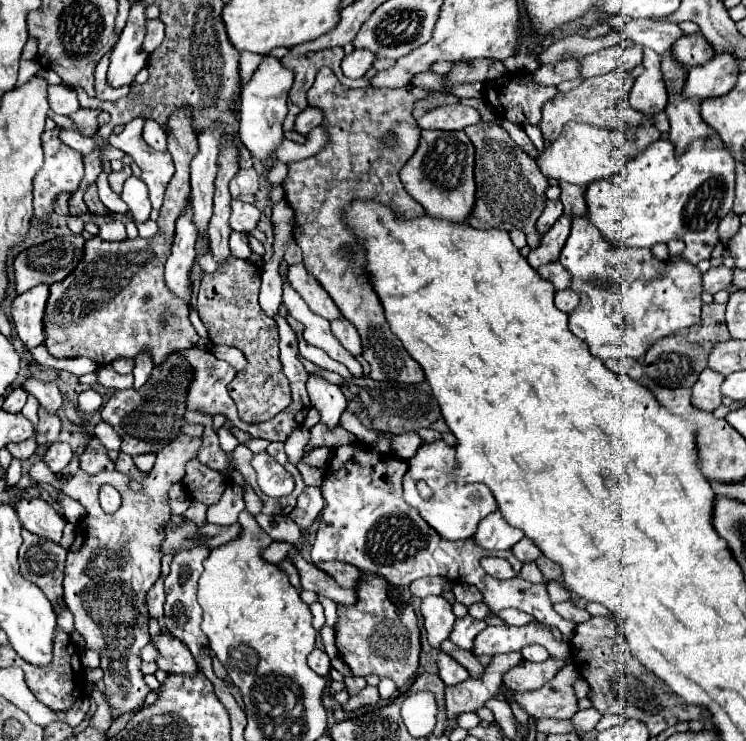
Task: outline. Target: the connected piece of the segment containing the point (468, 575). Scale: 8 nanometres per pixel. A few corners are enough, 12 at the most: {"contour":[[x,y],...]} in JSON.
{"contour":[[340,445],[312,561],[394,586],[474,585],[560,621],[544,583],[490,577],[474,539],[442,539],[402,497],[408,461]]}

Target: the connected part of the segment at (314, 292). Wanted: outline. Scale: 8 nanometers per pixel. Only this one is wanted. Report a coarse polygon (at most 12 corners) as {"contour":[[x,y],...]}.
{"contour":[[304,265],[288,269],[288,281],[316,315],[342,317],[334,301],[306,273]]}

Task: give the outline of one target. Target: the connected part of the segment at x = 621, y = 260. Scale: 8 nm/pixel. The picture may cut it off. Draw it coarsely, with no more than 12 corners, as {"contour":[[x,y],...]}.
{"contour":[[572,219],[570,331],[638,359],[700,323],[702,273]]}

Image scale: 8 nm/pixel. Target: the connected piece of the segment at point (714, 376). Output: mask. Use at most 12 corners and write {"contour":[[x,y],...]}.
{"contour":[[704,369],[692,387],[692,405],[714,411],[724,375]]}

